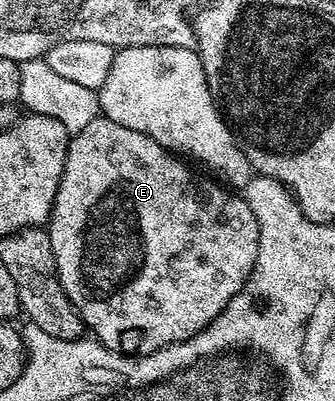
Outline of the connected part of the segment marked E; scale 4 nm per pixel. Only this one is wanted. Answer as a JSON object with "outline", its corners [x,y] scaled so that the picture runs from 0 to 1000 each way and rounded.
{"outline":[[[301,287],[275,297],[275,307],[251,317],[251,327],[212,339],[179,466],[167,476],[167,496],[143,554],[155,636],[173,668],[173,703],[185,708],[185,723],[245,788],[248,813],[266,828],[272,820],[281,828],[272,833],[301,850],[304,863],[340,880],[439,890],[490,865],[573,845],[573,835],[630,810],[645,786],[669,776],[675,758],[734,713],[737,696],[752,686],[752,666],[764,656],[764,626],[776,616],[776,566],[764,556],[764,536],[752,536],[752,516],[740,516],[731,489],[710,484],[707,491],[699,484],[707,479],[666,466],[624,439],[588,441],[564,416],[570,419],[540,389],[466,357],[442,337],[394,327],[382,317],[358,317],[358,307],[334,307],[334,297]]]}

